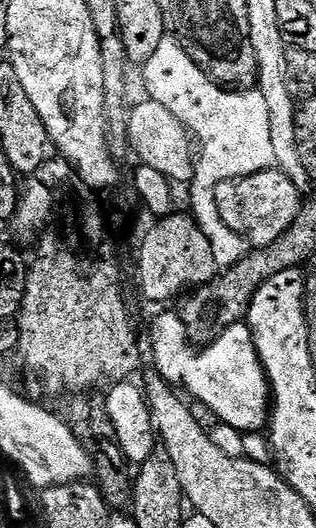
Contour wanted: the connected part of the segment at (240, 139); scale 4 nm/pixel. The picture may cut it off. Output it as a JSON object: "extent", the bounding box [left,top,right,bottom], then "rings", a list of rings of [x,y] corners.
{"extent":[143,44,276,184],"rings":[[[168,44],[164,45],[144,63],[143,78],[148,97],[171,110],[181,124],[199,138],[198,173],[207,176],[211,184],[218,184],[276,167],[270,120],[264,115],[266,108],[260,97],[251,90],[227,91],[191,61],[188,53],[177,52]]]}

